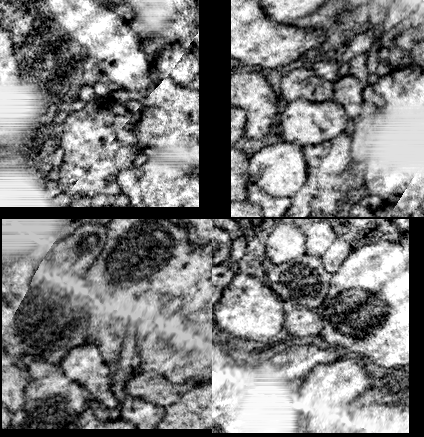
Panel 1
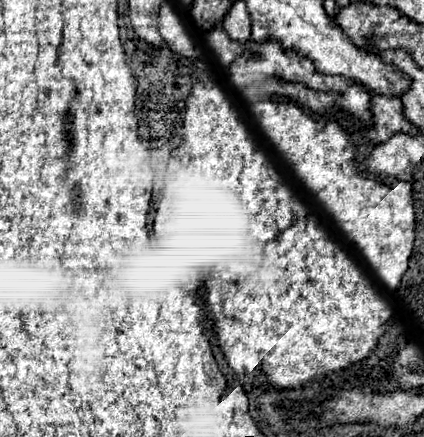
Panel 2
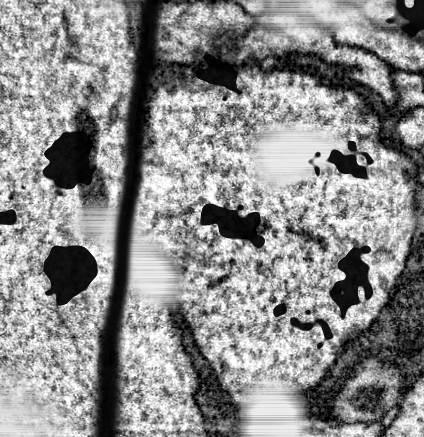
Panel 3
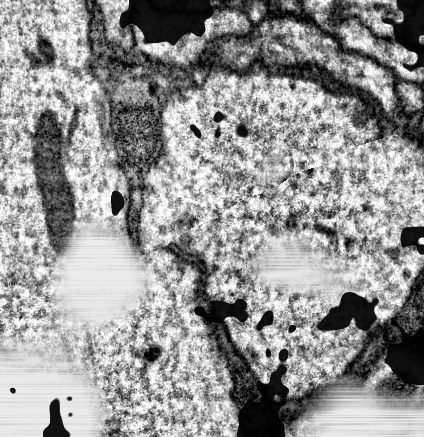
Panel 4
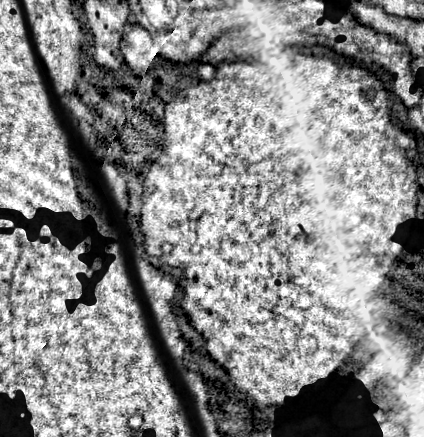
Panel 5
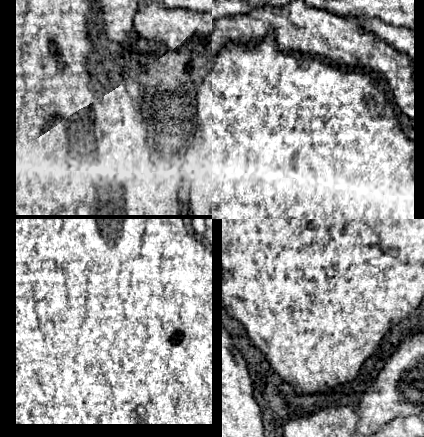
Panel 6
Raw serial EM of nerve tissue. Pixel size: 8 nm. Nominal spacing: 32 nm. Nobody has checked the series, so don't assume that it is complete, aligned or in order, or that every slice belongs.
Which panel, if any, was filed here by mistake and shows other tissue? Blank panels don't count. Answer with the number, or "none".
1

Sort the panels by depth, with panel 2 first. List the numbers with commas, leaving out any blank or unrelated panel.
2, 3, 4, 5, 6

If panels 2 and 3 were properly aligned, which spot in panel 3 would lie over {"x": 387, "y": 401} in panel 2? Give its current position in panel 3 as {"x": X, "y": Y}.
{"x": 337, "y": 433}

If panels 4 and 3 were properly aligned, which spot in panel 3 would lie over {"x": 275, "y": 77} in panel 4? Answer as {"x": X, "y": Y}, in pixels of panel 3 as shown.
{"x": 273, "y": 70}

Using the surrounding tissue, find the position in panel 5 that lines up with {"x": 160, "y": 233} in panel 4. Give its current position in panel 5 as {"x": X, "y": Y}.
{"x": 166, "y": 230}

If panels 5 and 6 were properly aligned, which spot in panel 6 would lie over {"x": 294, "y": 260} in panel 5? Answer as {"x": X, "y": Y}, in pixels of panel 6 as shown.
{"x": 332, "y": 249}

